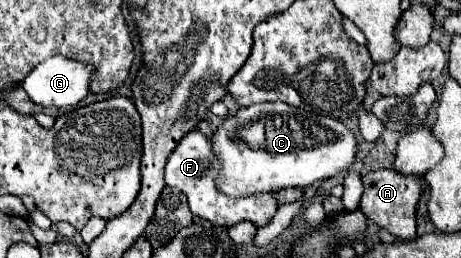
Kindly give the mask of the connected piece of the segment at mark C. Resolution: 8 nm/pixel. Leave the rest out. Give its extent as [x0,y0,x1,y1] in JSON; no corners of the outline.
[211,102,359,196]

